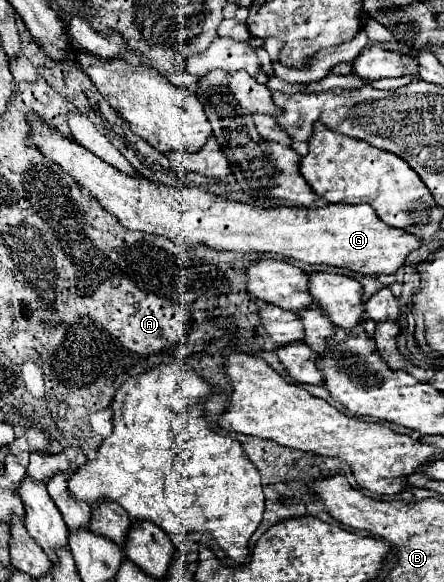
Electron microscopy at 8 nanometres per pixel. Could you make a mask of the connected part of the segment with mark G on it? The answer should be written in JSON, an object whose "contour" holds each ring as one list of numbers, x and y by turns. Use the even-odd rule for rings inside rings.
{"contour":[[29,117,29,121,33,125,29,143,37,145,49,161,61,165,127,229,165,235,179,245,203,243,213,249,241,253,277,253,309,265,327,263,347,267,361,275,395,273,405,263,405,257,423,245,423,241,411,233,385,225,369,205,329,203,313,209,259,209,221,199,219,195,205,193,199,187,165,187,147,179,137,179,117,171,83,145,61,137,37,117]]}

